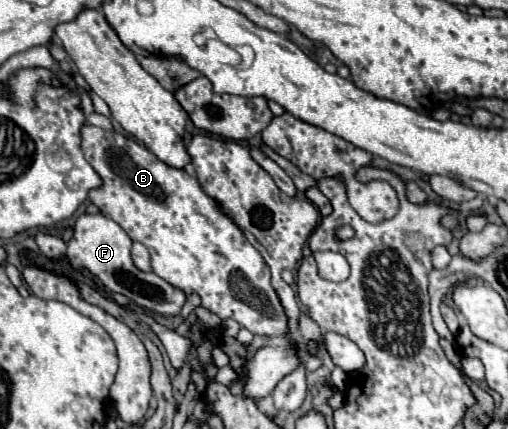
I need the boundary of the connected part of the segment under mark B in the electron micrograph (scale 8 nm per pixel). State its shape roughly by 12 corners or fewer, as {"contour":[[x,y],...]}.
{"contour":[[82,125],[90,201],[152,271],[286,335],[270,269],[196,177]]}

